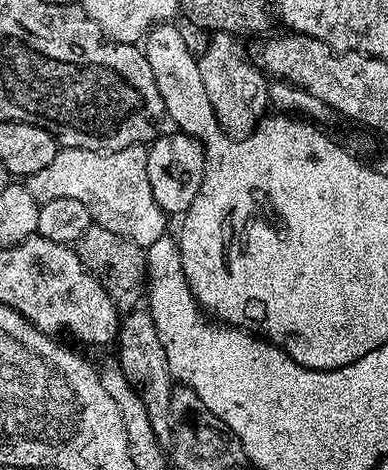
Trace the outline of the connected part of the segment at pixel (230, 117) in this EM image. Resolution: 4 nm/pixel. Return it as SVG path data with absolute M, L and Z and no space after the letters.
M214 33L209 36L210 44L207 45L206 48L203 49L202 55L201 51L200 54L197 56L198 60L198 68L200 69L200 78L204 81L204 93L208 93L208 101L212 105L212 109L216 113L216 117L218 118L218 123L222 128L226 130L227 135L233 135L235 137L241 137L244 135L251 135L258 128L259 123L262 122L264 116L267 114L268 108L270 107L270 83L268 82L267 76L261 71L257 65L252 62L244 52L242 52L242 47L237 38L232 35L224 35L221 33Z

